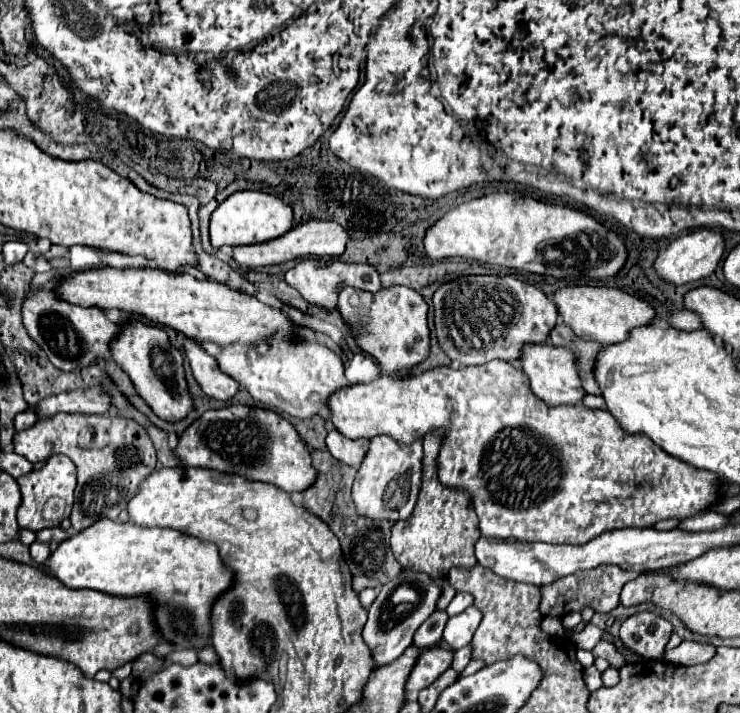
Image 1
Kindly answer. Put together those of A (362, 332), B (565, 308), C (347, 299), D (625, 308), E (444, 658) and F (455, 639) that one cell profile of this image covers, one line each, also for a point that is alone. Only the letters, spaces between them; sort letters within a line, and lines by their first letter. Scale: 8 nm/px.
A C
B D
E
F

